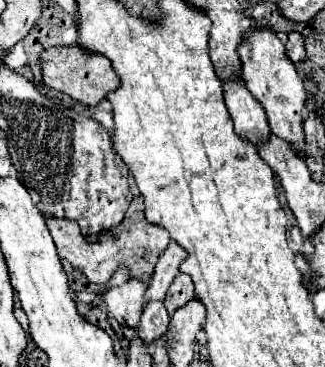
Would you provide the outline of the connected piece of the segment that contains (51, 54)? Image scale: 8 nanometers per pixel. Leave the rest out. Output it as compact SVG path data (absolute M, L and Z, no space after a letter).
M51 47L41 53L41 73L43 83L55 91L61 91L69 95L75 101L81 101L85 105L97 105L101 99L105 99L107 93L115 91L121 83L115 75L113 67L109 65L109 59L93 53L85 53L81 47Z

